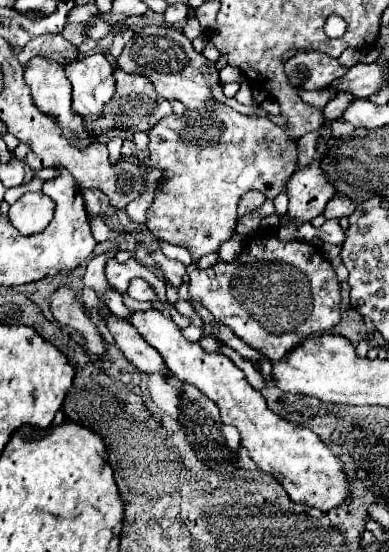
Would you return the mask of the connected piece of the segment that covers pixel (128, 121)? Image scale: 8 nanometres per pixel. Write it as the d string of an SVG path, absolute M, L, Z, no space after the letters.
M116 69L114 79L116 79L116 93L110 99L110 103L106 103L106 107L102 109L98 123L86 123L86 129L94 137L104 135L104 131L108 131L108 129L130 129L132 133L150 131L150 127L154 127L162 117L172 113L172 105L166 99L156 97L154 85L144 75L128 75L120 69Z

